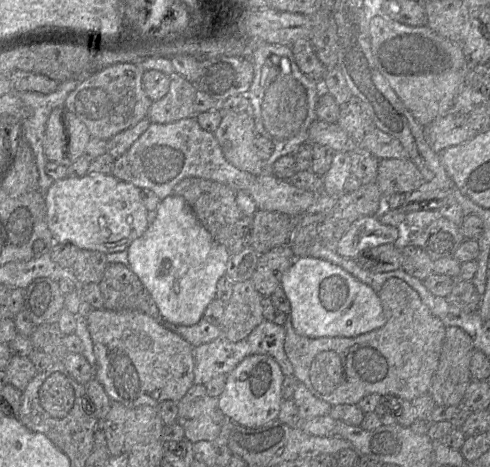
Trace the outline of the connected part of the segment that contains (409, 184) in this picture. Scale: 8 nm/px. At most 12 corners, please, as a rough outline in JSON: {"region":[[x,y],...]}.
{"region":[[409,158],[379,160],[374,181],[383,198],[423,182]]}

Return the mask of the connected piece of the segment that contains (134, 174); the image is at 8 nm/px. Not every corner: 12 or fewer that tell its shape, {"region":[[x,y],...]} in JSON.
{"region":[[196,118],[151,123],[112,175],[160,200],[188,177],[247,192]]}

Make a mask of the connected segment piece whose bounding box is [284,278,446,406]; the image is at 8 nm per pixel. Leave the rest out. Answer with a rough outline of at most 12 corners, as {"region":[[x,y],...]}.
{"region":[[399,278],[385,324],[305,337],[289,315],[292,375],[331,406],[430,394],[446,334]]}

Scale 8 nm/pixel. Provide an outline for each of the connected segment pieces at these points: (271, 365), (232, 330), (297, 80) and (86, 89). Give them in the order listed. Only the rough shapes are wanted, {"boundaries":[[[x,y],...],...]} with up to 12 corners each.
{"boundaries":[[[250,355],[218,397],[246,427],[278,420],[283,380],[272,357]],[[252,280],[233,284],[221,322],[237,342],[264,320]],[[259,43],[245,96],[280,157],[309,142],[321,83],[290,46]],[[132,63],[83,78],[64,107],[109,140],[152,101]]]}

